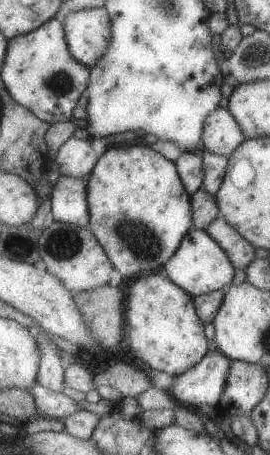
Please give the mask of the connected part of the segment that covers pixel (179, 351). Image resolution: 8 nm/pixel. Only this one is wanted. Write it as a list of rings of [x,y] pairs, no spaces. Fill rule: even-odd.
[[[161,270],[141,273],[130,283],[123,320],[126,325],[121,345],[126,346],[134,359],[142,361],[145,369],[157,369],[174,377],[194,367],[208,352],[203,323],[196,315],[193,297],[172,283]]]

